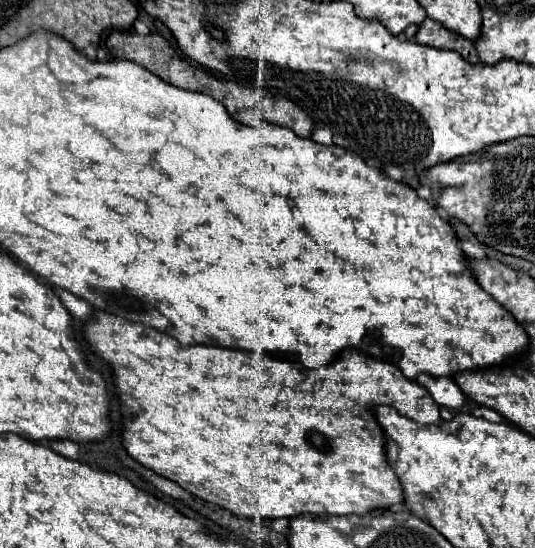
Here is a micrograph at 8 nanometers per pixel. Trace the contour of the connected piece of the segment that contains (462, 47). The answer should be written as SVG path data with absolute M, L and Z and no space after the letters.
M426 18L420 24L418 34L414 36L414 40L418 44L426 44L426 46L434 46L434 48L442 48L442 50L456 50L458 54L464 56L464 60L468 60L470 64L478 62L476 50L474 50L474 42L468 38L462 38L460 34L448 30L444 24Z

